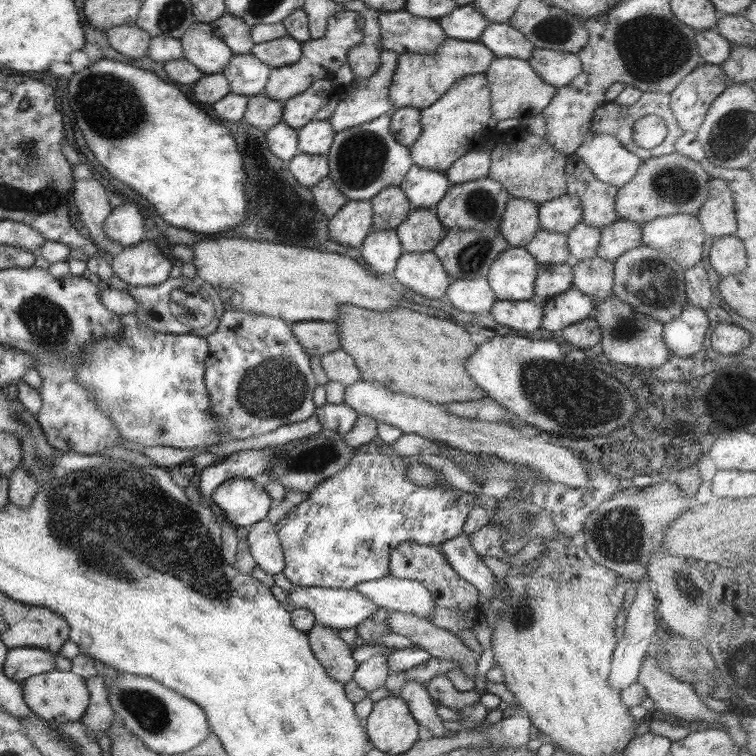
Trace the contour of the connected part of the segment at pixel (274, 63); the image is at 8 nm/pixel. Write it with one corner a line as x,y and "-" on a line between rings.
288,35
254,44
249,53
273,69
297,62
301,56
301,45
297,39

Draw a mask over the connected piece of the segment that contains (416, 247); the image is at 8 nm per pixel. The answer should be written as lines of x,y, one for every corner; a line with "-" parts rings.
434,207
412,209
394,229
404,252
427,252
445,236

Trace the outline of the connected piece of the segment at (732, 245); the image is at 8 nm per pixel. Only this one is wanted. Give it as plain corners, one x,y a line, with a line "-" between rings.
734,235
714,238
708,258
711,268
721,277
742,273
746,269
744,244

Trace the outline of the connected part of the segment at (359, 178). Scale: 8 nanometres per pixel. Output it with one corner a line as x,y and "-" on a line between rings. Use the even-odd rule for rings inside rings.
387,112
373,120
335,133
326,157
328,158
327,178
330,178
341,194
348,200
370,200
381,189
398,187
412,165
409,149
390,134
390,116

